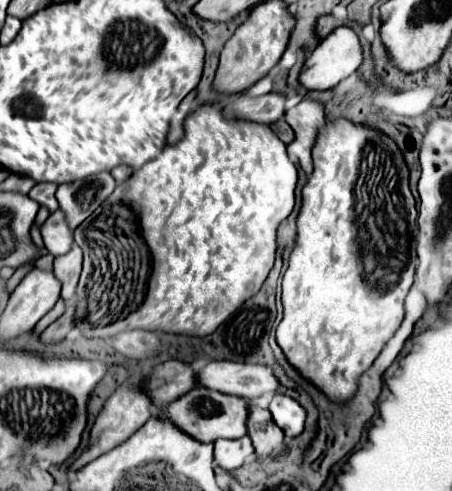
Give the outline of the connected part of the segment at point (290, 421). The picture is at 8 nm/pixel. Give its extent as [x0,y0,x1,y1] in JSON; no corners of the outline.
[269,395,305,439]

